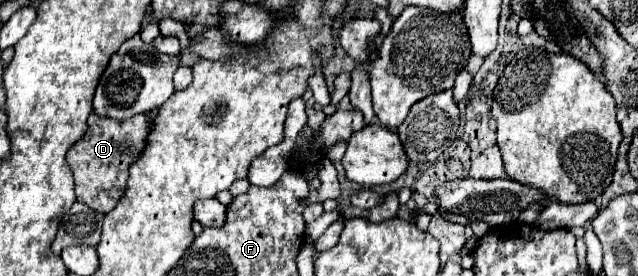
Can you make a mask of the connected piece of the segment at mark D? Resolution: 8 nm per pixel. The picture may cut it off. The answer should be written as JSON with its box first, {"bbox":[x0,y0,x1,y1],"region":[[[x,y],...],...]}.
{"bbox":[66,114,150,214],"region":[[[96,114],[88,118],[88,132],[66,154],[66,164],[74,176],[74,188],[76,188],[78,202],[88,204],[92,210],[100,214],[108,214],[118,204],[126,188],[128,166],[144,150],[148,128],[150,128],[148,114],[140,114],[124,122],[108,120],[106,116],[100,118]]]}

